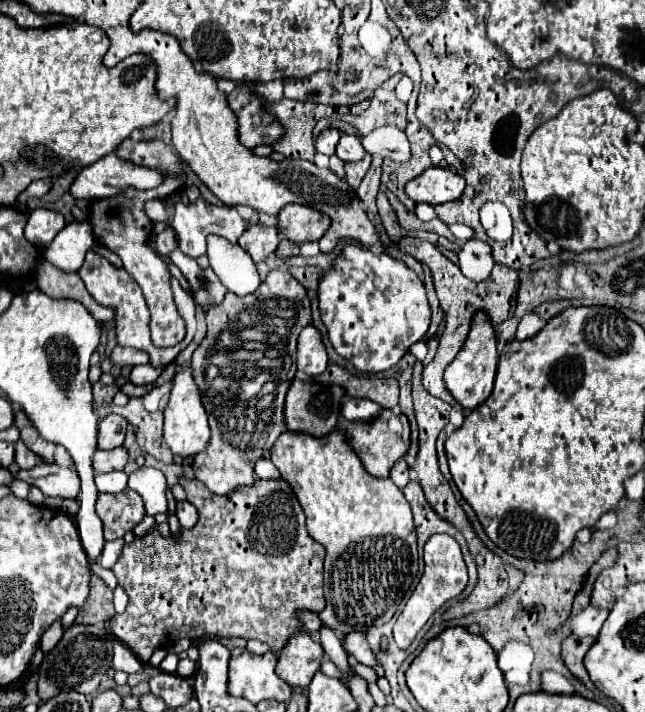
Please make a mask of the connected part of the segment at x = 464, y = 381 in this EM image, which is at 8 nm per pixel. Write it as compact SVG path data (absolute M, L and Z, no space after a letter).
M481 310L475 314L475 318L471 322L471 330L465 340L465 346L459 350L459 354L455 356L451 366L447 366L445 376L443 376L447 390L465 410L473 410L489 398L489 394L493 390L493 380L497 376L497 360L499 360L497 336L495 336L493 324L489 320L489 314Z

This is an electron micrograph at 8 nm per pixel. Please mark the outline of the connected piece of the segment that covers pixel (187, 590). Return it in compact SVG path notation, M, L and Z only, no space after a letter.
M181 476L179 484L185 488L187 500L199 508L199 522L193 528L181 528L181 536L177 538L163 538L157 528L151 528L145 536L123 546L123 554L113 566L113 572L129 594L129 604L123 614L115 614L109 620L113 636L135 652L141 662L149 662L157 648L167 648L179 632L187 632L189 640L199 640L203 636L261 640L269 644L273 652L279 652L285 640L303 628L297 616L299 612L309 610L319 614L325 608L325 548L307 534L305 514L291 484L285 478L255 478L251 486L239 486L225 496L211 494L211 490L195 478L187 480Z

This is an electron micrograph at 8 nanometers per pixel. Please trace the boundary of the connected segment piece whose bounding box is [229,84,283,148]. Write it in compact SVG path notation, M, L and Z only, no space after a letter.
M249 84L237 88L229 94L229 108L239 122L239 142L245 148L255 148L261 144L273 144L281 134L281 126L263 112L263 102L249 92Z

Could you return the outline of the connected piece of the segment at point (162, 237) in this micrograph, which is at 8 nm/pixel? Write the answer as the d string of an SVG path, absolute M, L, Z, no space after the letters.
M169 228L169 230L161 232L161 234L157 234L155 236L155 246L157 246L157 252L161 256L169 258L169 254L177 248L177 236L175 236L175 232Z

